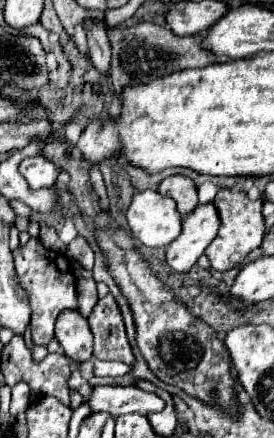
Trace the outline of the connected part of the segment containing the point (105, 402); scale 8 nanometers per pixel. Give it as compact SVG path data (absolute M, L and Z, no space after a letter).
M96 386L88 402L94 412L104 410L112 416L122 414L148 416L152 412L162 412L166 406L166 402L160 396L144 392L138 386Z

